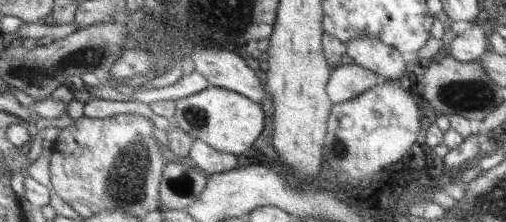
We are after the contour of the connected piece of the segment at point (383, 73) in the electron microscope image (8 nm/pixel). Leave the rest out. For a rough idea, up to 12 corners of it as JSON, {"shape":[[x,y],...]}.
{"shape":[[371,36],[347,42],[357,66],[399,82],[405,56]]}

